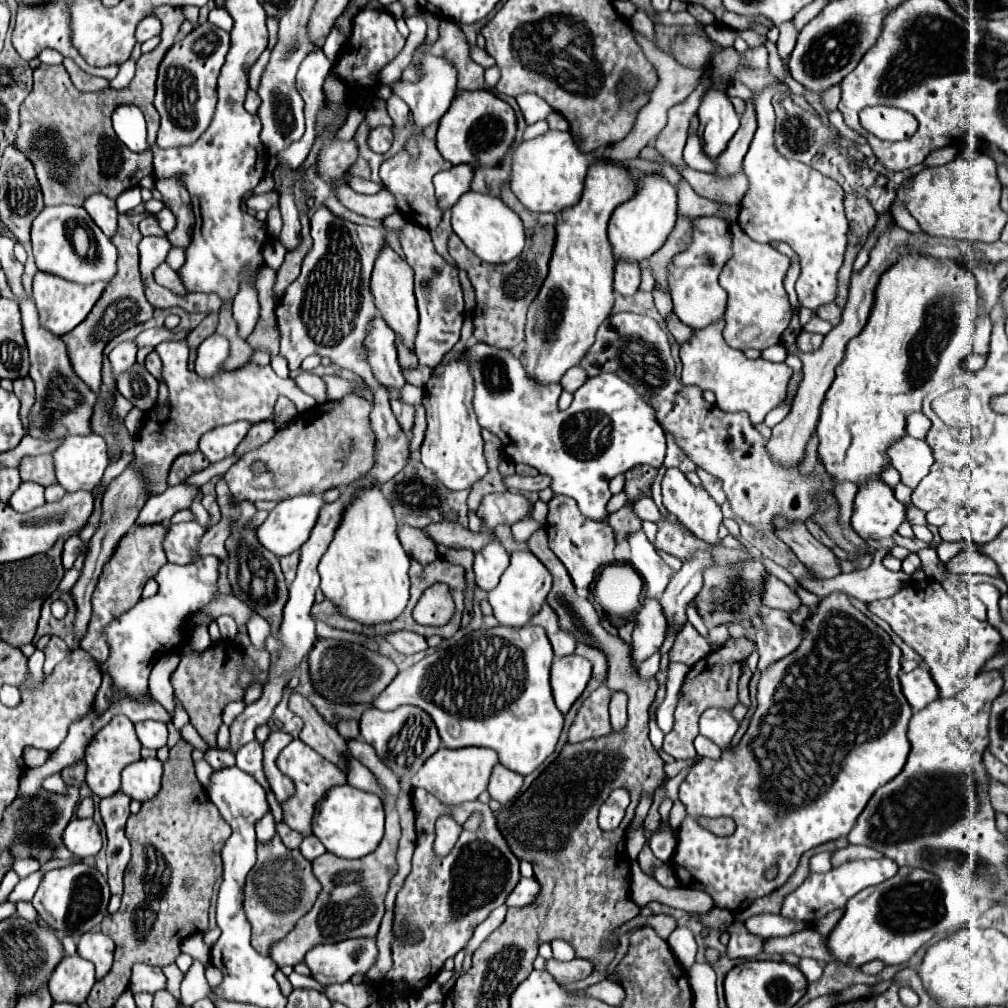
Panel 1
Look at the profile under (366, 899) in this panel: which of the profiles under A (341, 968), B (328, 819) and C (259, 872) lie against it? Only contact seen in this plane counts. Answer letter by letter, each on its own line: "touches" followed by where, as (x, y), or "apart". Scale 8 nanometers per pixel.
A: touches (336, 942)
B: touches (369, 852)
C: touches (303, 914)

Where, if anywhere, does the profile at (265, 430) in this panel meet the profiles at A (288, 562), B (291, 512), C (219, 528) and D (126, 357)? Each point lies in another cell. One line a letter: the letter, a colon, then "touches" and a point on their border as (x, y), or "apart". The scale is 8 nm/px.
A: apart
B: apart
C: apart
D: apart

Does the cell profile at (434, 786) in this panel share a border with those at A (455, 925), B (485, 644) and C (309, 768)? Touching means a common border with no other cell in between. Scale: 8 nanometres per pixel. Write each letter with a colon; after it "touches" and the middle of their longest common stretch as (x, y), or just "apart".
A: touches (441, 800)
B: touches (475, 746)
C: apart

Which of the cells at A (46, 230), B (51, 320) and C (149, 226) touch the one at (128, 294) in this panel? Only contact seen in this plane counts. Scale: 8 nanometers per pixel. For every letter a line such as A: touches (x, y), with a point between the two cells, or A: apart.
A: touches (116, 271)
B: touches (86, 315)
C: touches (138, 225)

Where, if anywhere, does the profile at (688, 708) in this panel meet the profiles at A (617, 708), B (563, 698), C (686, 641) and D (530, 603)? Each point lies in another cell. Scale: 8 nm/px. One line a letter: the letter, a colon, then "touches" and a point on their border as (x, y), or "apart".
A: apart
B: apart
C: touches (700, 659)
D: apart

